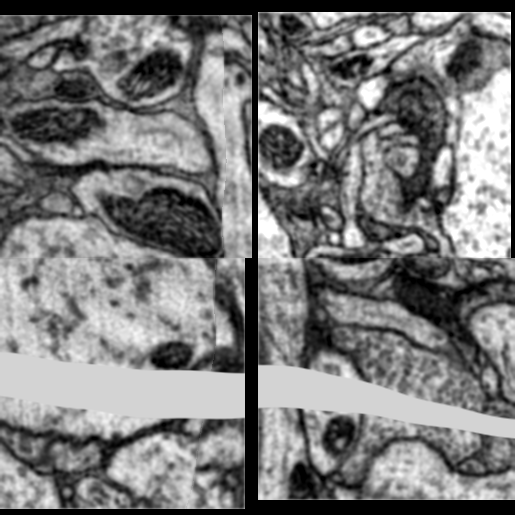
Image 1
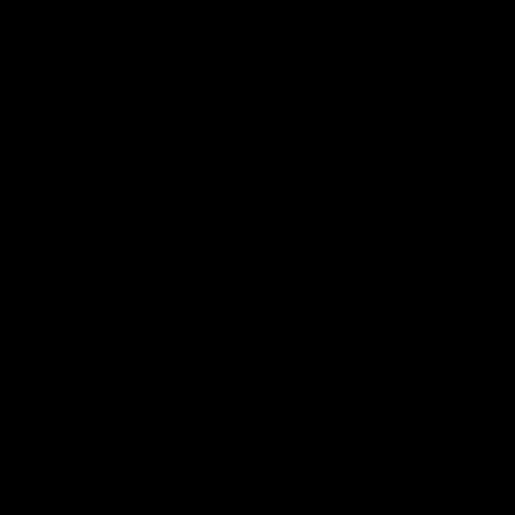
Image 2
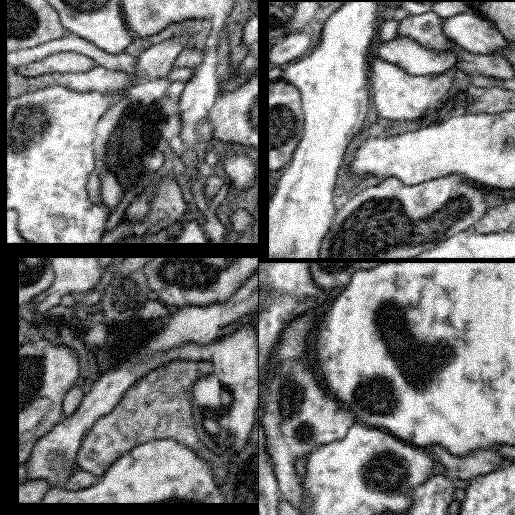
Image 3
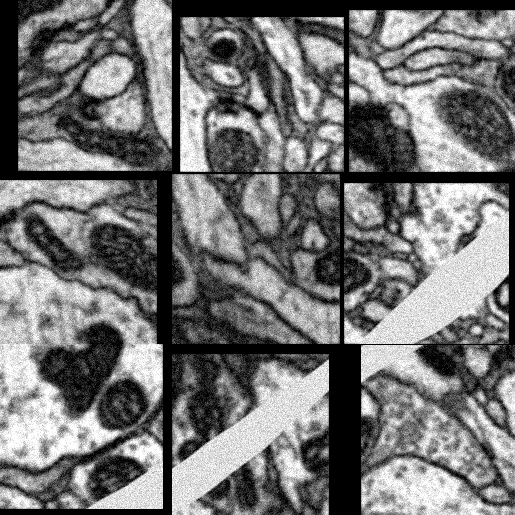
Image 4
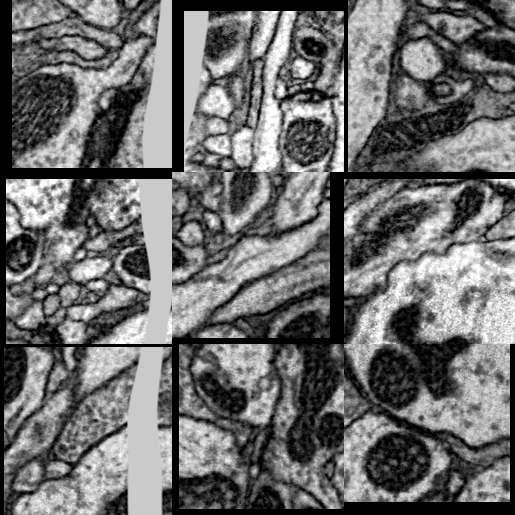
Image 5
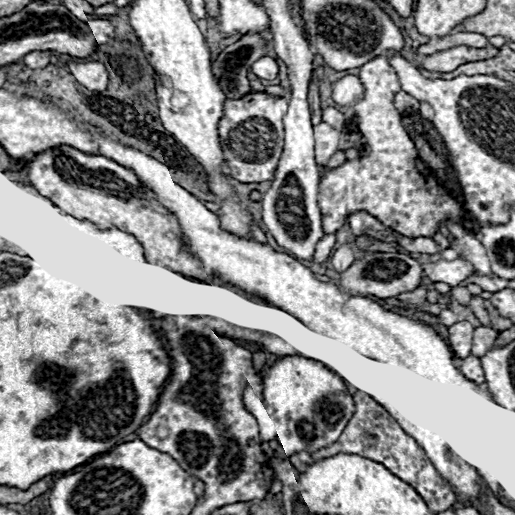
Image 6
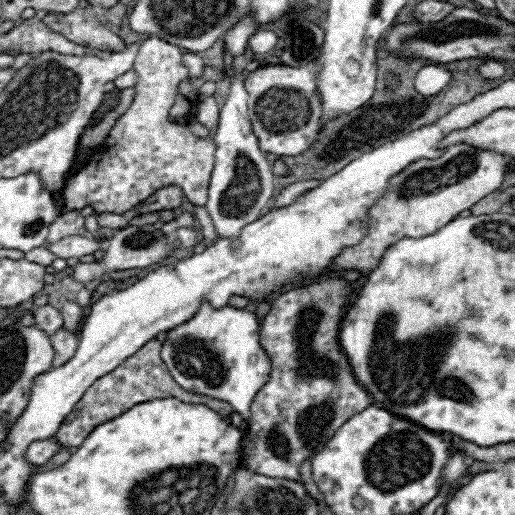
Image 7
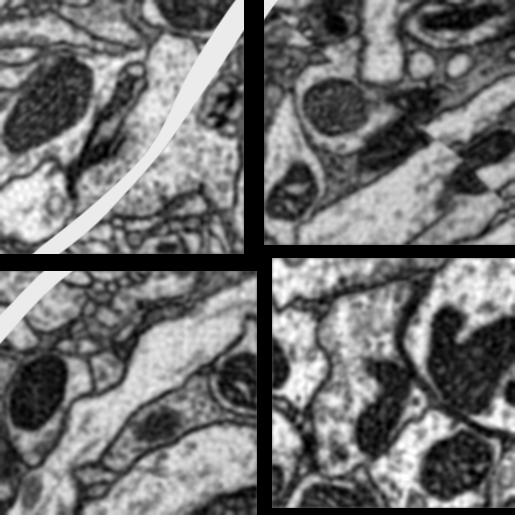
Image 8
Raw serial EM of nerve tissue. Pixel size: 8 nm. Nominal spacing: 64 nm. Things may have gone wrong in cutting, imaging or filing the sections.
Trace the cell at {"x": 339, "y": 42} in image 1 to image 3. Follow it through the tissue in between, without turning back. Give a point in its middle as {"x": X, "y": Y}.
{"x": 193, "y": 57}

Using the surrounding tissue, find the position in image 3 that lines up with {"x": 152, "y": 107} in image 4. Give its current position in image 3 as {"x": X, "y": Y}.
{"x": 368, "y": 94}

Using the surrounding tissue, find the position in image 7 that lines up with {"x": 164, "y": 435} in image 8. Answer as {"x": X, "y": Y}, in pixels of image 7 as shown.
{"x": 117, "y": 407}

